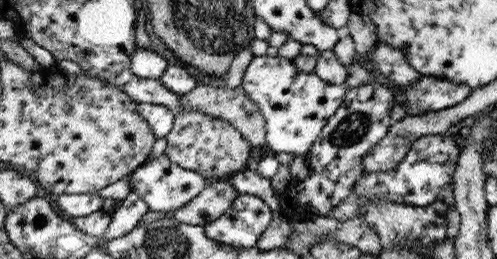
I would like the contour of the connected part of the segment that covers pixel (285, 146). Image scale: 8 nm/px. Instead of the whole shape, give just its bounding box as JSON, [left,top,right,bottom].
[240,55,346,156]

